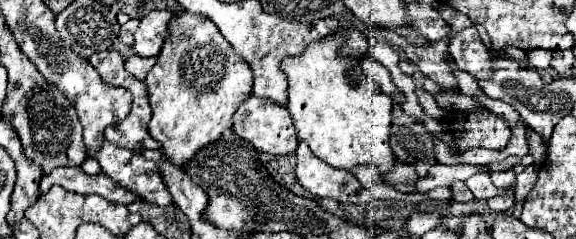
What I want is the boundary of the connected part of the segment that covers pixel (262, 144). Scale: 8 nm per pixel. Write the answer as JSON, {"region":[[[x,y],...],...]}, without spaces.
{"region":[[[250,96],[244,104],[240,104],[238,112],[234,114],[234,132],[240,138],[246,138],[258,152],[266,152],[272,156],[286,156],[294,154],[298,148],[298,138],[294,130],[294,122],[286,108],[280,108],[272,100]]]}

